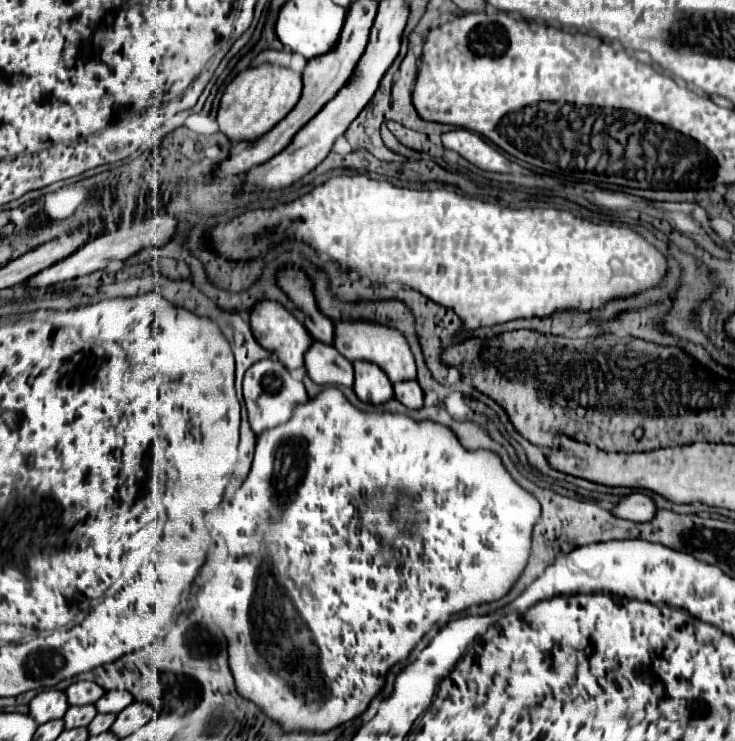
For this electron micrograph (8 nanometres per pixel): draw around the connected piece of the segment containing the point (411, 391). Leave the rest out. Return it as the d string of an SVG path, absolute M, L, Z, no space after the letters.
M413 381L413 383L397 383L395 399L401 401L409 409L421 409L423 407L423 391L421 391L417 381Z

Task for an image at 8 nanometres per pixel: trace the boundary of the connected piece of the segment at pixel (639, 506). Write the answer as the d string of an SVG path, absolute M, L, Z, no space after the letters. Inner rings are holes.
M641 493L627 495L611 509L611 513L617 519L627 519L627 521L637 521L637 523L653 519L653 511L655 511L655 503L647 495L641 495Z

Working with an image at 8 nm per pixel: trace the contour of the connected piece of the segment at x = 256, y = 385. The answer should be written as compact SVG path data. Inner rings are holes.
M263 359L247 369L243 379L243 397L249 415L249 425L255 435L261 435L261 431L287 423L293 415L293 409L309 401L303 383L293 379L289 371L281 367L281 363L277 363L277 359Z

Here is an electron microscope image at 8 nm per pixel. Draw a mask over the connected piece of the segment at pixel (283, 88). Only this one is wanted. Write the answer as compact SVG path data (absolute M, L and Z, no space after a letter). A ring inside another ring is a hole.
M273 63L247 67L245 71L235 75L235 79L227 85L221 97L221 105L217 113L219 129L231 141L257 139L257 135L263 135L265 131L273 129L297 105L301 97L301 89L303 89L303 79L299 71Z

